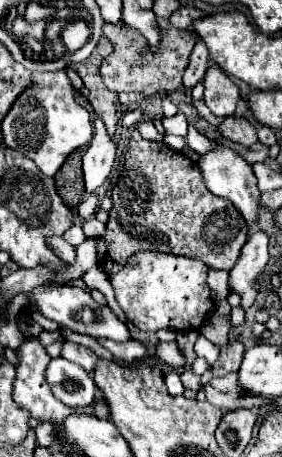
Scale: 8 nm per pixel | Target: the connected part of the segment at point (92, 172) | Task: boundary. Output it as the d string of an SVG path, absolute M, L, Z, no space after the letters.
M97 114L93 120L93 128L95 134L87 152L83 154L83 178L87 192L95 192L107 180L117 152L117 142L109 136L103 120Z

